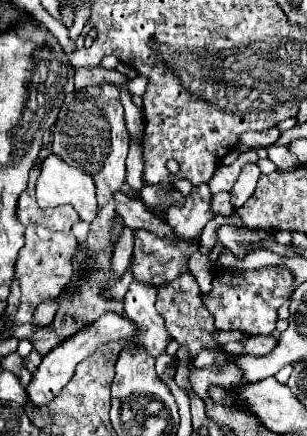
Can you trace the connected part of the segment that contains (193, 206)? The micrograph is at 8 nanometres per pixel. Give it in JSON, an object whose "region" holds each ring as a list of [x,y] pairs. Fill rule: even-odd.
{"region":[[[209,185],[193,187],[183,203],[173,203],[177,207],[167,209],[167,223],[175,229],[181,241],[191,241],[201,235],[207,221],[215,217],[211,211],[211,191]]]}

